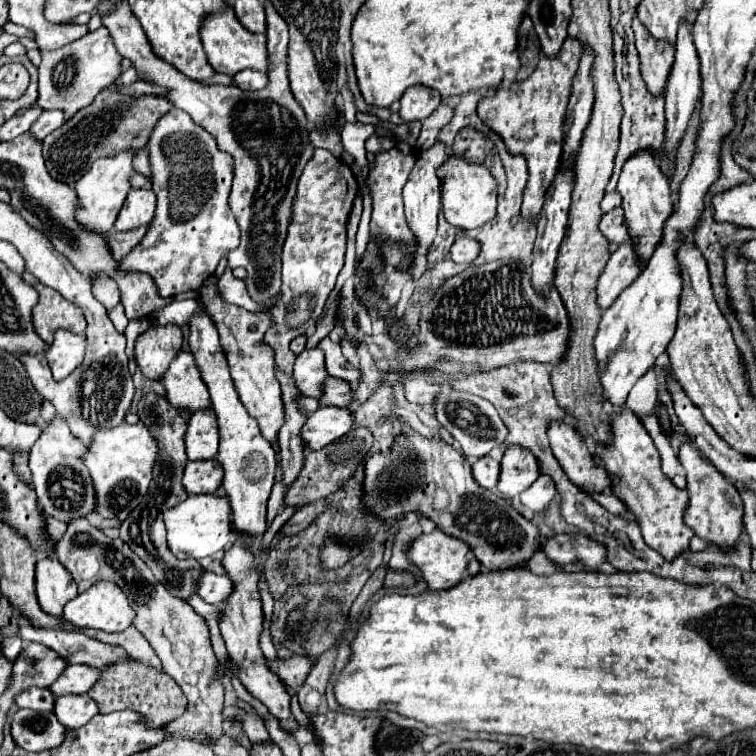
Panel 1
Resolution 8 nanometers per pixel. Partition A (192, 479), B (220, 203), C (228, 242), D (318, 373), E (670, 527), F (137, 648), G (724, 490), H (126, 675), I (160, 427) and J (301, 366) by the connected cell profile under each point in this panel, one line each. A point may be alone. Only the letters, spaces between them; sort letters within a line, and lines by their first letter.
A
B C
D J
E
F
G
H
I

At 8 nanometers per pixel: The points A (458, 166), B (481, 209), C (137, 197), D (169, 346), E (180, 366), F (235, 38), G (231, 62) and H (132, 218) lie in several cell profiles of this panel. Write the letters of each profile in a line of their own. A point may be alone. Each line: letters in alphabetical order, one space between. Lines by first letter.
A B
C H
D
E
F G

